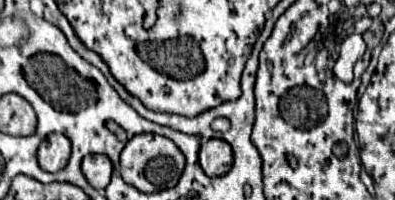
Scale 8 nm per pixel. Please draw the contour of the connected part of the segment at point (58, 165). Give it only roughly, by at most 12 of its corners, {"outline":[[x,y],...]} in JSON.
{"outline":[[51,133],[39,145],[43,171],[61,171],[71,155],[71,141]]}

